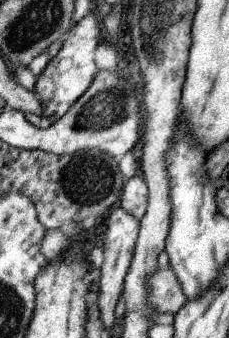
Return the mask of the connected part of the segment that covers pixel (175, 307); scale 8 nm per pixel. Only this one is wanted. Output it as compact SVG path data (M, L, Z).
M157 265L157 269L146 279L146 285L150 289L150 305L161 314L175 315L188 301L171 267L160 269Z

